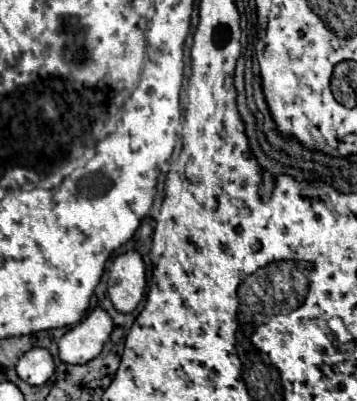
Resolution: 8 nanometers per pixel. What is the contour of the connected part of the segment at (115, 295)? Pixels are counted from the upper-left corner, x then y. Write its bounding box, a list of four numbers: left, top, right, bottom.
[108,251,146,313]

